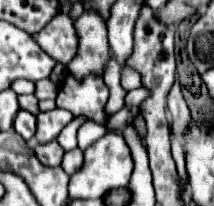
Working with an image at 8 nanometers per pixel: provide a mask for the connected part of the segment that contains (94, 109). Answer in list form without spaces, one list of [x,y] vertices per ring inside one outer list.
[[[88,74],[82,80],[64,78],[56,98],[58,108],[70,110],[76,118],[84,116],[88,120],[94,120],[104,128],[108,126],[110,120],[110,116],[104,110],[106,102],[108,102],[108,86],[98,74]]]

